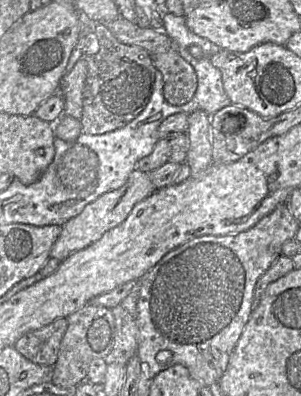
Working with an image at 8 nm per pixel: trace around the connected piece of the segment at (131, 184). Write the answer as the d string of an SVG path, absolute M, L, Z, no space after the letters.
M134 169L123 186L103 193L88 203L80 214L69 219L61 226L61 233L50 250L50 257L63 261L71 254L93 244L105 232L121 224L136 203L142 201L156 190L158 189L153 185L147 172Z

